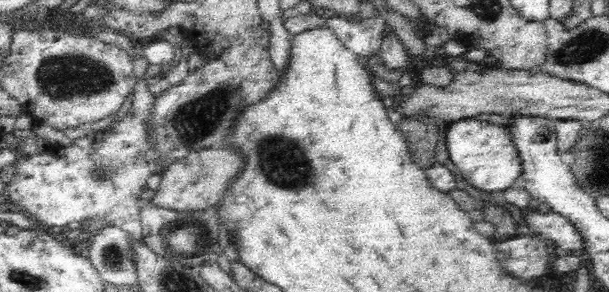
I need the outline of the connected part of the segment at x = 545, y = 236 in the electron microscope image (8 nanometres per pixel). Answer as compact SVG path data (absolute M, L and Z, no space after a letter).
M522 210L522 212L526 214L532 234L538 234L542 240L548 240L550 244L554 244L566 252L580 254L586 250L586 242L582 238L582 234L562 214L558 214L554 210L550 214L536 214L536 212L526 212L526 210Z

